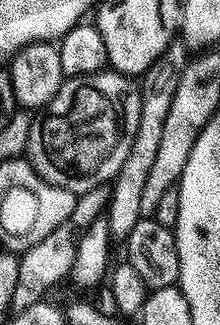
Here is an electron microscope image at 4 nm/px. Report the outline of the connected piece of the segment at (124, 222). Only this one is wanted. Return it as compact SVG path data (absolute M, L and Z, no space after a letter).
M173 43L157 59L157 63L153 63L153 67L141 74L141 119L137 135L133 139L133 147L129 147L125 163L121 163L121 171L110 186L111 200L105 210L112 238L125 239L141 219L141 190L144 189L149 171L157 159L165 119L169 116L169 107L173 107L173 95L177 95L177 83L181 83L183 68L187 66L188 60L188 47L183 43Z

